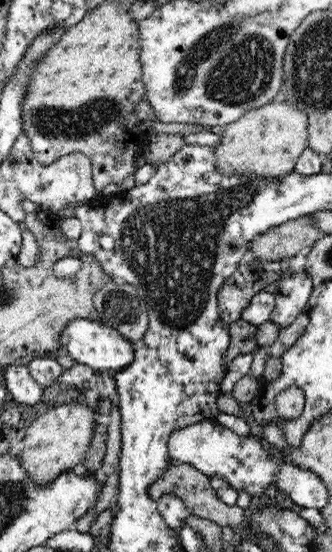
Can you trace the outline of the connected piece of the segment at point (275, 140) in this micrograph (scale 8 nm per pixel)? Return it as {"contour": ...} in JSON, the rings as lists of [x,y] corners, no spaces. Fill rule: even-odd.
{"contour":[[[278,98],[272,103],[247,111],[235,122],[225,125],[218,130],[220,142],[215,146],[216,168],[225,175],[257,175],[265,179],[282,179],[282,176],[295,170],[297,160],[304,150],[309,147],[308,143],[308,118],[305,111],[294,106],[285,99]]]}

